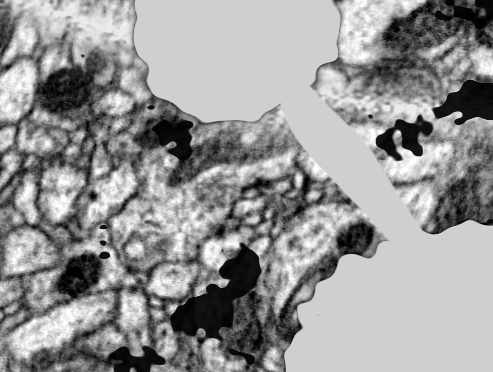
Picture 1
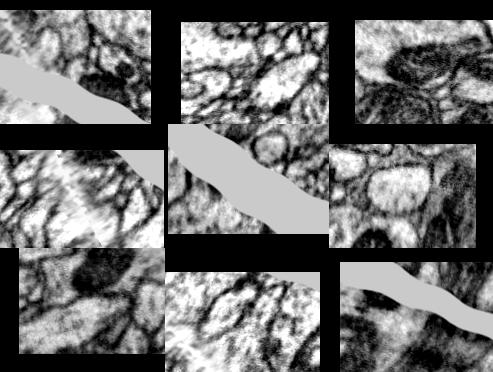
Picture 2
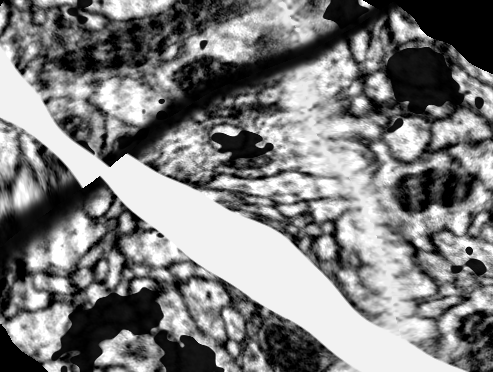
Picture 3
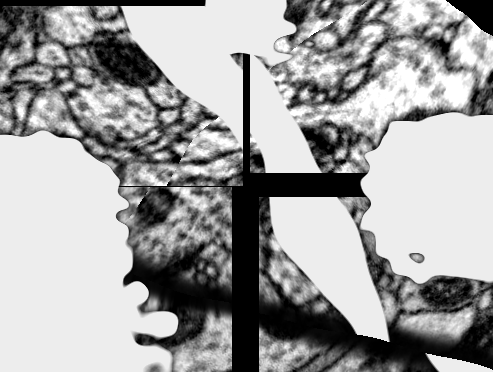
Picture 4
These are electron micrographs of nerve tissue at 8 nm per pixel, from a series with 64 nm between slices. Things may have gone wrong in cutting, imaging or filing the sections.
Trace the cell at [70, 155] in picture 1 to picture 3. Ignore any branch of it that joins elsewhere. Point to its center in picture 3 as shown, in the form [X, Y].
[327, 246]

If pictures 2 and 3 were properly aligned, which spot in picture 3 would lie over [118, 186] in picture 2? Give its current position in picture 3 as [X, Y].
[330, 239]

